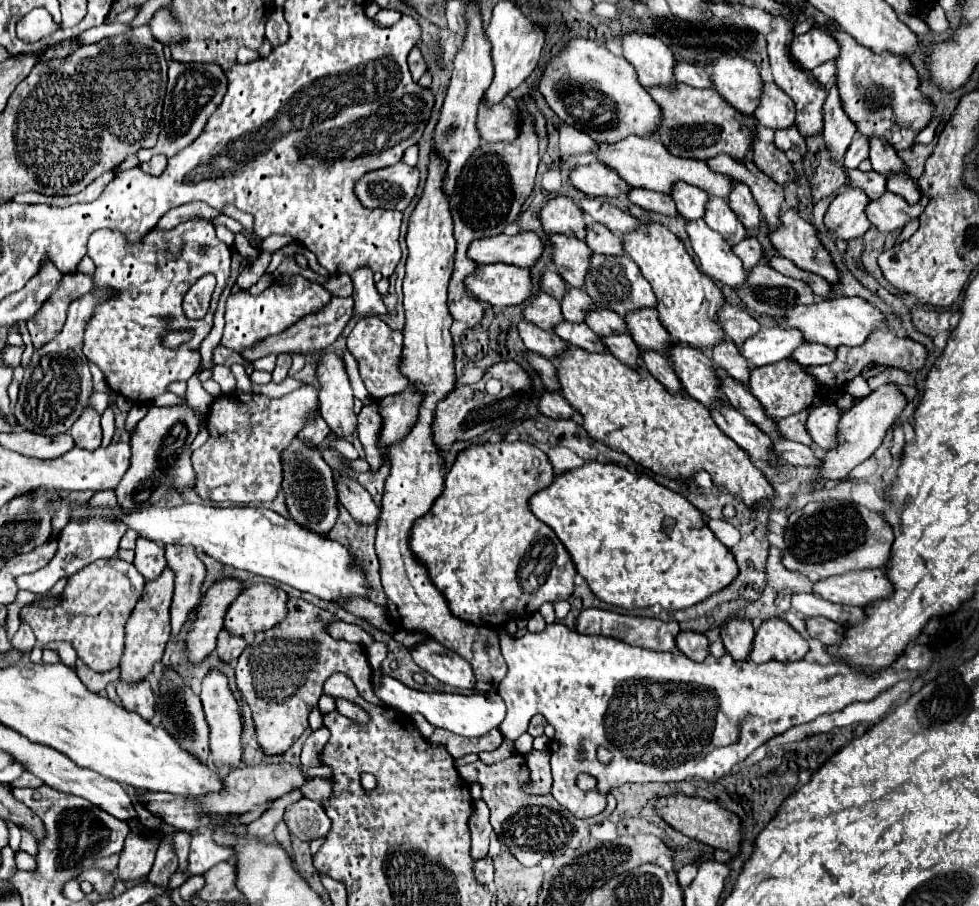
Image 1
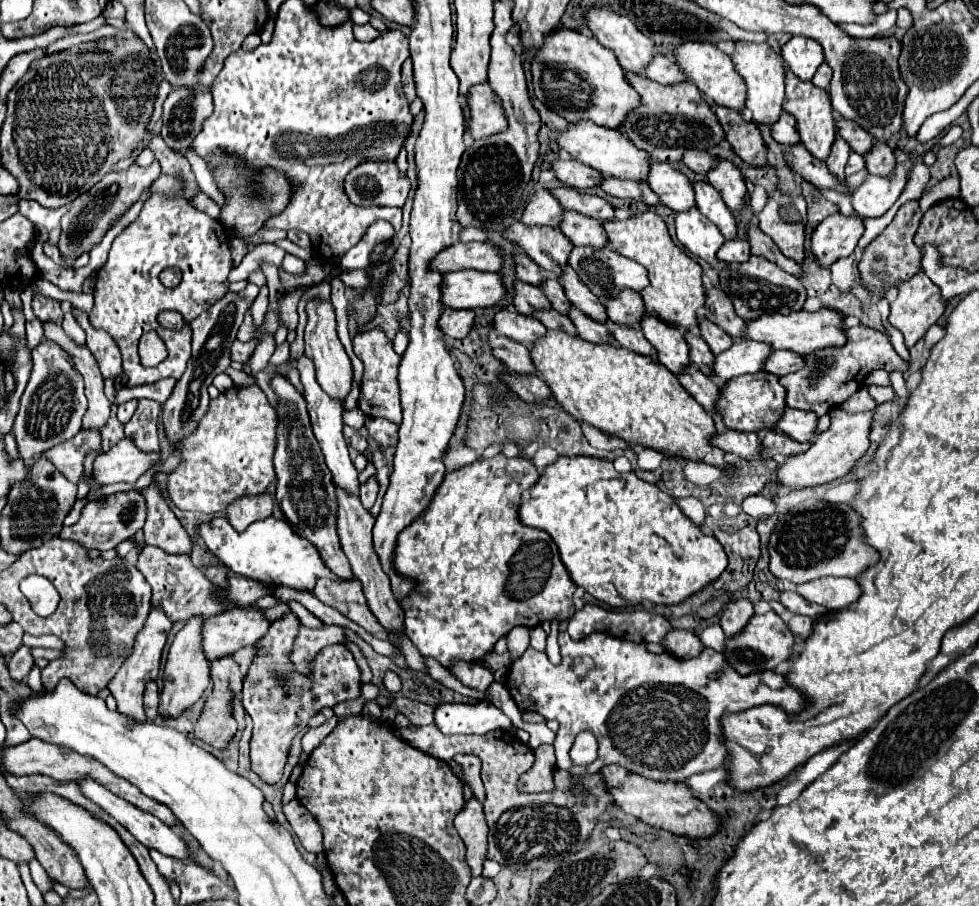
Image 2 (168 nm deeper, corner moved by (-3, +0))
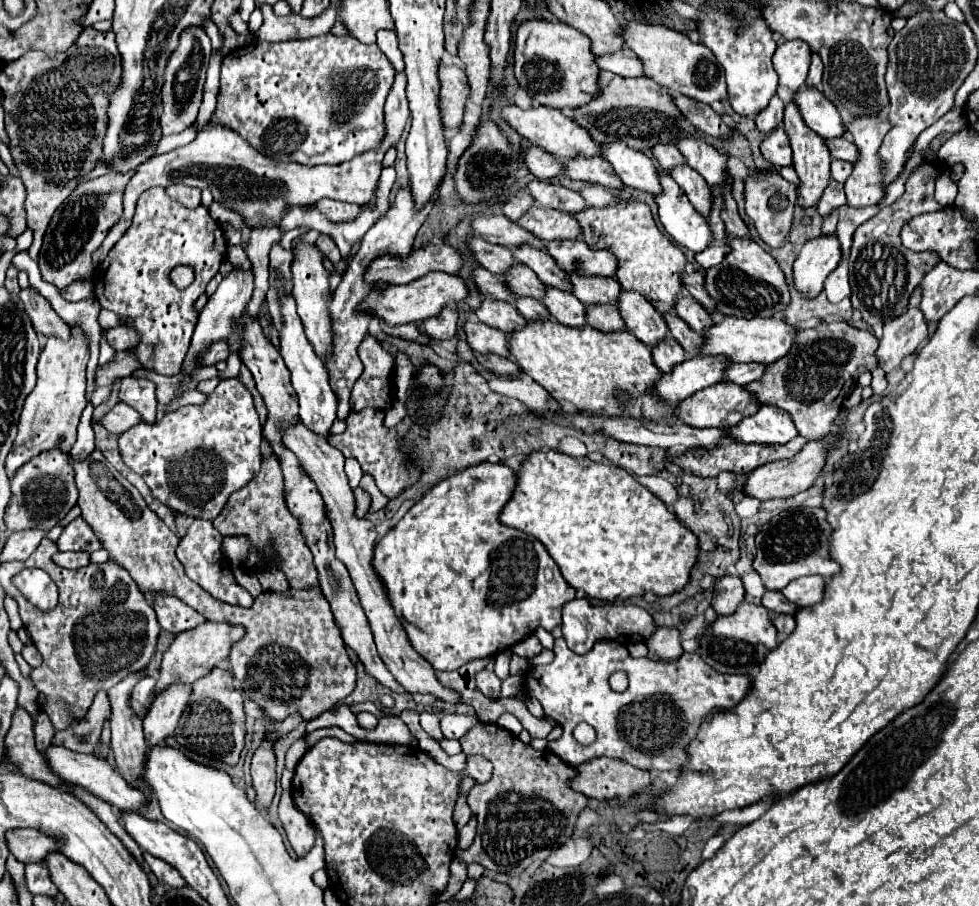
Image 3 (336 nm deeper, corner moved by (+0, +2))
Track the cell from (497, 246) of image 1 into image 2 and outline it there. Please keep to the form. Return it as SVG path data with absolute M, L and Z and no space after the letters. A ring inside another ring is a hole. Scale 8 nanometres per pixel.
M456 242L434 256L430 270L446 274L452 270L480 270L480 272L498 272L502 266L500 252L488 242Z

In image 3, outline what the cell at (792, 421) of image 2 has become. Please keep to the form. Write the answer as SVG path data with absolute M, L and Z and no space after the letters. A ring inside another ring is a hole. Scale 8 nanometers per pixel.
M761 406L753 418L743 418L739 426L729 428L735 442L745 444L787 444L797 436L797 428L789 412L777 406Z

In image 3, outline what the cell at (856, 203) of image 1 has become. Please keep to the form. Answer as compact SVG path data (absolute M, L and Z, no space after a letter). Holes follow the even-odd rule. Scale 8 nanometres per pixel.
M835 234L807 240L793 264L795 286L801 294L807 298L817 296L823 290L823 280L837 268L841 256L841 244Z

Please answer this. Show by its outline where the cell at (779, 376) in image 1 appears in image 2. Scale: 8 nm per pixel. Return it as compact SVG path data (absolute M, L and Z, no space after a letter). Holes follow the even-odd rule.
M760 370L756 374L738 376L738 378L728 380L720 388L720 404L716 406L716 414L720 416L726 428L754 432L762 428L772 428L780 420L784 408L786 408L786 390L780 386L776 376L770 376Z

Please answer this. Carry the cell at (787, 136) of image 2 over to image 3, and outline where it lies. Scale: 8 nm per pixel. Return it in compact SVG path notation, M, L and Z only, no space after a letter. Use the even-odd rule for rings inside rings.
M773 96L771 102L769 102L769 106L755 118L757 128L759 128L765 136L767 136L769 132L773 132L773 130L779 126L781 120L783 120L783 102L781 102L779 96Z

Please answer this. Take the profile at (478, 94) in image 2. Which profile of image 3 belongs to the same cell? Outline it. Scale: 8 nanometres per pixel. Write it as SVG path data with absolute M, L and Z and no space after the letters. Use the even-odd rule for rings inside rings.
M441 64L441 110L445 128L459 130L465 114L465 104L469 100L471 88L465 70L459 66Z

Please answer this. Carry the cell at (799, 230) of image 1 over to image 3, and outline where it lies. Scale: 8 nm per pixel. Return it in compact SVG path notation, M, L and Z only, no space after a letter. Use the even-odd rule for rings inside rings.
M755 172L745 180L745 212L753 220L761 240L771 248L779 248L789 236L793 226L795 202L797 188L775 172Z

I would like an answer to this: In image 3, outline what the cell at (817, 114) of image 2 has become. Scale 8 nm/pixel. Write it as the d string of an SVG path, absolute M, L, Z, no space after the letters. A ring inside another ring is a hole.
M791 100L785 104L785 120L783 120L783 128L789 136L791 148L793 148L793 168L799 174L801 186L799 186L799 204L801 206L817 206L825 184L829 184L831 176L829 176L829 166L831 166L831 152L825 144L825 140L819 134L813 134L813 130L809 130L809 126L805 126L805 120L801 118L801 112L797 108L797 104Z

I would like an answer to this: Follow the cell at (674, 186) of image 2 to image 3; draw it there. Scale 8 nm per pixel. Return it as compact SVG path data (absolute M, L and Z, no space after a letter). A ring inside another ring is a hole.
M613 142L603 144L603 156L615 168L625 186L649 192L653 196L663 192L659 182L659 170L653 158L649 158L647 154L633 150L623 142Z

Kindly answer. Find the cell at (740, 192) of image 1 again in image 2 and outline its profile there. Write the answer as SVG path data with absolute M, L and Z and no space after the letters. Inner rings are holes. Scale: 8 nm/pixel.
M718 158L718 162L712 166L712 170L708 170L706 176L730 210L742 208L742 202L746 198L746 184L740 168L734 162Z

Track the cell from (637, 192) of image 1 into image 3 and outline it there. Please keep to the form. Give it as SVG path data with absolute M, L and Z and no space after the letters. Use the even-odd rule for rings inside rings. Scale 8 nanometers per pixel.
M573 158L563 160L565 176L581 182L589 182L593 186L603 186L611 190L623 190L625 184L613 170L613 166L603 158Z

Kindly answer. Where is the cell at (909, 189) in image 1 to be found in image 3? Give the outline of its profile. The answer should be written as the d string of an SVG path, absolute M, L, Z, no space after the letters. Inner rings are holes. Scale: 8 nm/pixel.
M845 138L827 140L827 146L829 146L833 158L847 160L847 162L857 162L857 158L859 158L859 148L857 148L853 142L845 140Z

